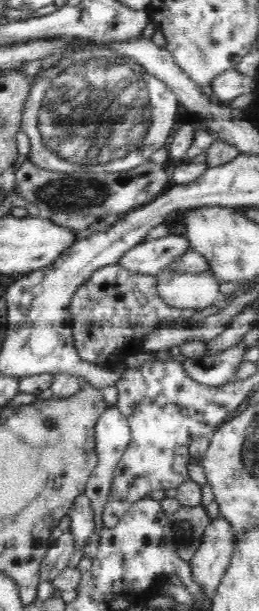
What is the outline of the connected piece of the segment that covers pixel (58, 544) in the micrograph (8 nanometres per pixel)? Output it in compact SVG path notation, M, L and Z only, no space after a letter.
M68 530L48 548L48 554L41 562L40 581L52 582L59 577L59 573L67 567L70 560L69 553L74 549L73 534Z

